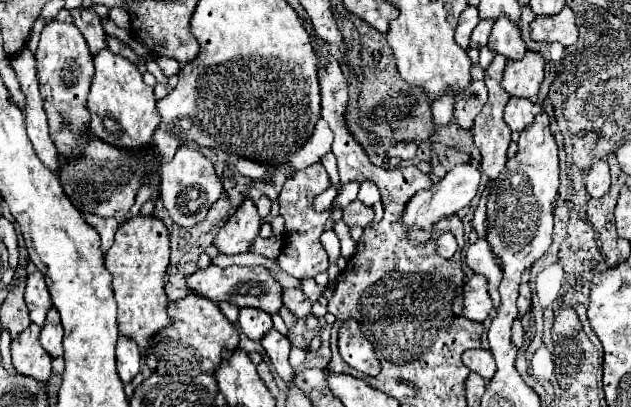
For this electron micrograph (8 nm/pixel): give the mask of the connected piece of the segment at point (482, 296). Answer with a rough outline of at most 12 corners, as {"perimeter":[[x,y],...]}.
{"perimeter":[[488,280],[464,286],[464,316],[484,322],[492,312]]}

